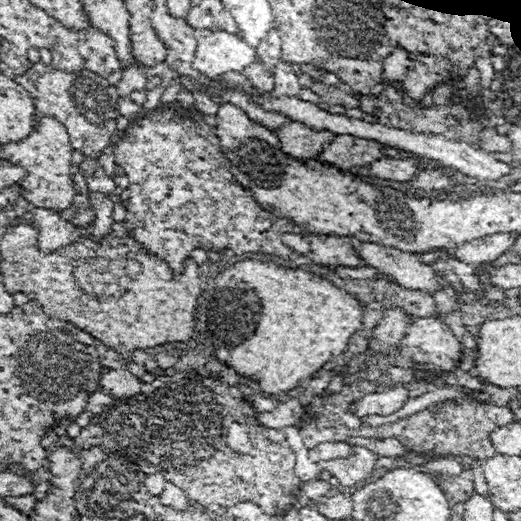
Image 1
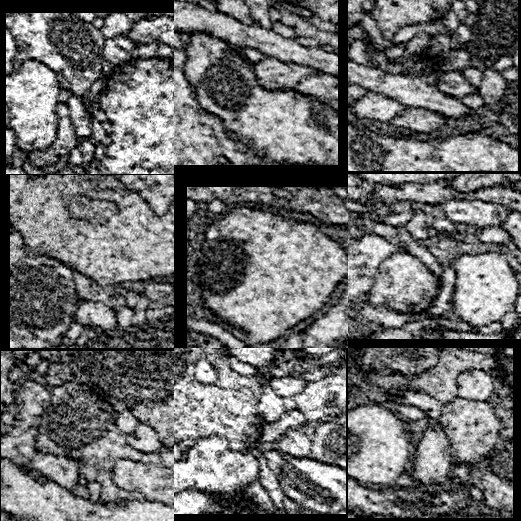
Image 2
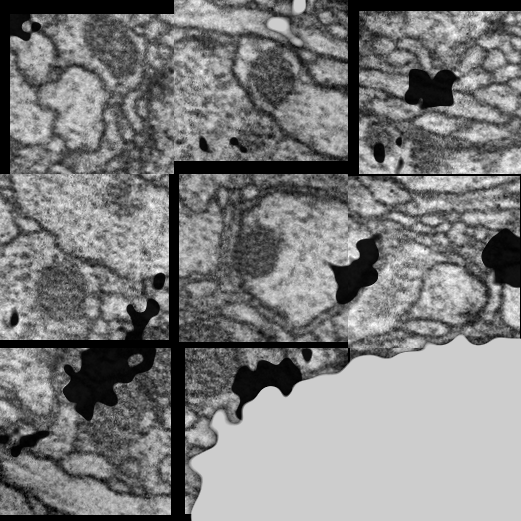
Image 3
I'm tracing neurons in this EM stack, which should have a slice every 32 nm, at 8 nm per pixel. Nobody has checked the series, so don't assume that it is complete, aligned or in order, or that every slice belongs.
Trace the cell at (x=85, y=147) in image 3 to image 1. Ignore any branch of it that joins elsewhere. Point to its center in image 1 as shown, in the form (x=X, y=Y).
(x=46, y=153)

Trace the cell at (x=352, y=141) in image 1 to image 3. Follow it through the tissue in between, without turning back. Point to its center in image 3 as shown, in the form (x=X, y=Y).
(x=396, y=110)

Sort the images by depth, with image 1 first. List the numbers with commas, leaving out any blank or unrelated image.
1, 2, 3

